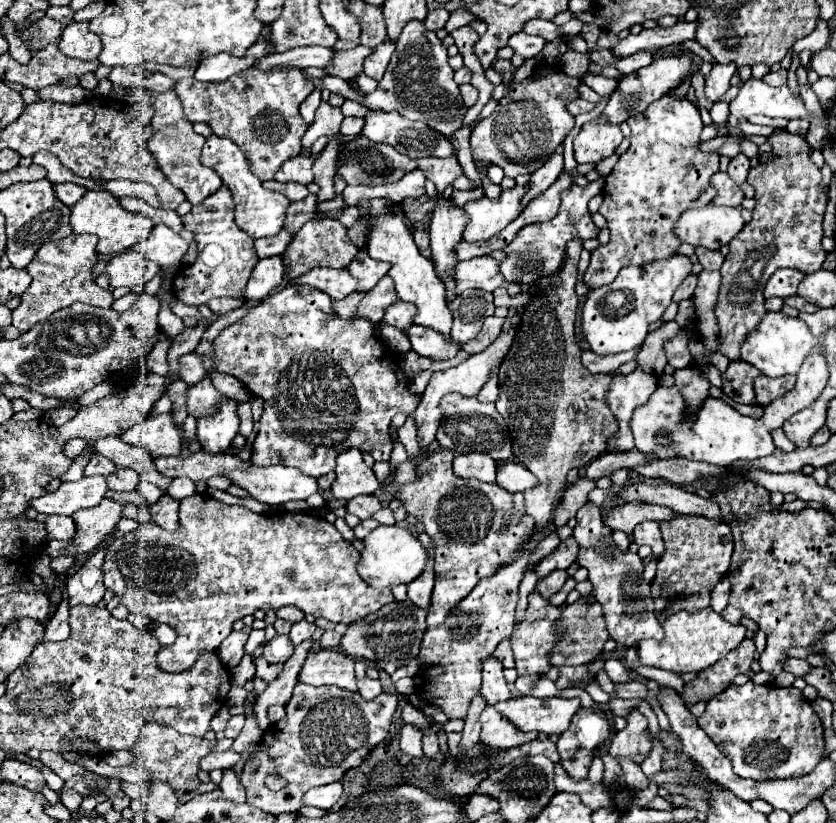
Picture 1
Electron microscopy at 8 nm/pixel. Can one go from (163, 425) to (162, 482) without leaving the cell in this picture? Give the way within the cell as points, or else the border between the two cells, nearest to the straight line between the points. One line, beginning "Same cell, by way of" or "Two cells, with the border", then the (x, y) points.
Two cells, with the border (119, 436), (128, 445), (135, 445), (136, 447), (148, 450), (148, 453), (155, 460)

